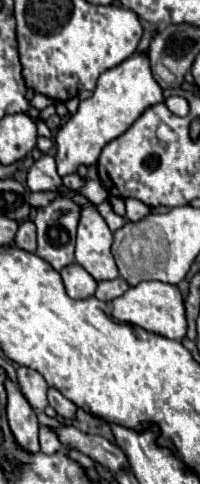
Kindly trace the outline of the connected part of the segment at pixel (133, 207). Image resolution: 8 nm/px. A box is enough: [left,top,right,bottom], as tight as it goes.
[126,199,150,221]

